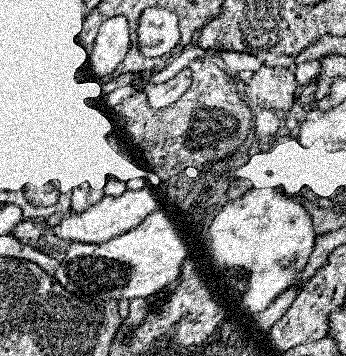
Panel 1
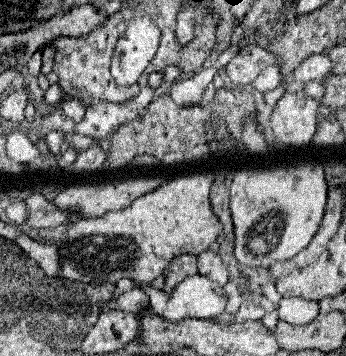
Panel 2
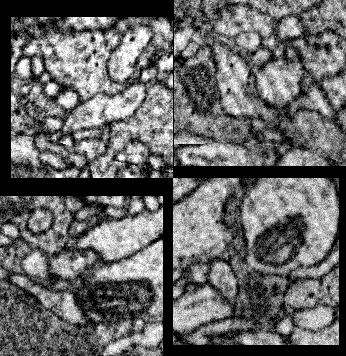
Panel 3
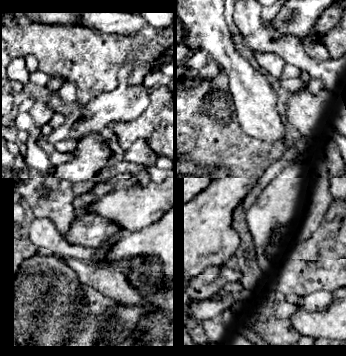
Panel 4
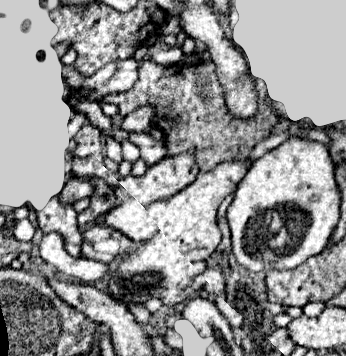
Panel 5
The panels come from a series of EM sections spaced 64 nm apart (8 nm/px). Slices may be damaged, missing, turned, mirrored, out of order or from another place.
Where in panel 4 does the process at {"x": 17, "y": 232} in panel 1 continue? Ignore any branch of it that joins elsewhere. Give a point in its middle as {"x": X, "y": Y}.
{"x": 89, "y": 231}

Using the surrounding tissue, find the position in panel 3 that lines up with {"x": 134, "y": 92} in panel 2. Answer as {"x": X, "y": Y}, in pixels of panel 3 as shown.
{"x": 128, "y": 89}

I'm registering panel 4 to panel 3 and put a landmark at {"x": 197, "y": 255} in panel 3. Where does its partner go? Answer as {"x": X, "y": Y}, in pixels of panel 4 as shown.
{"x": 200, "y": 257}

